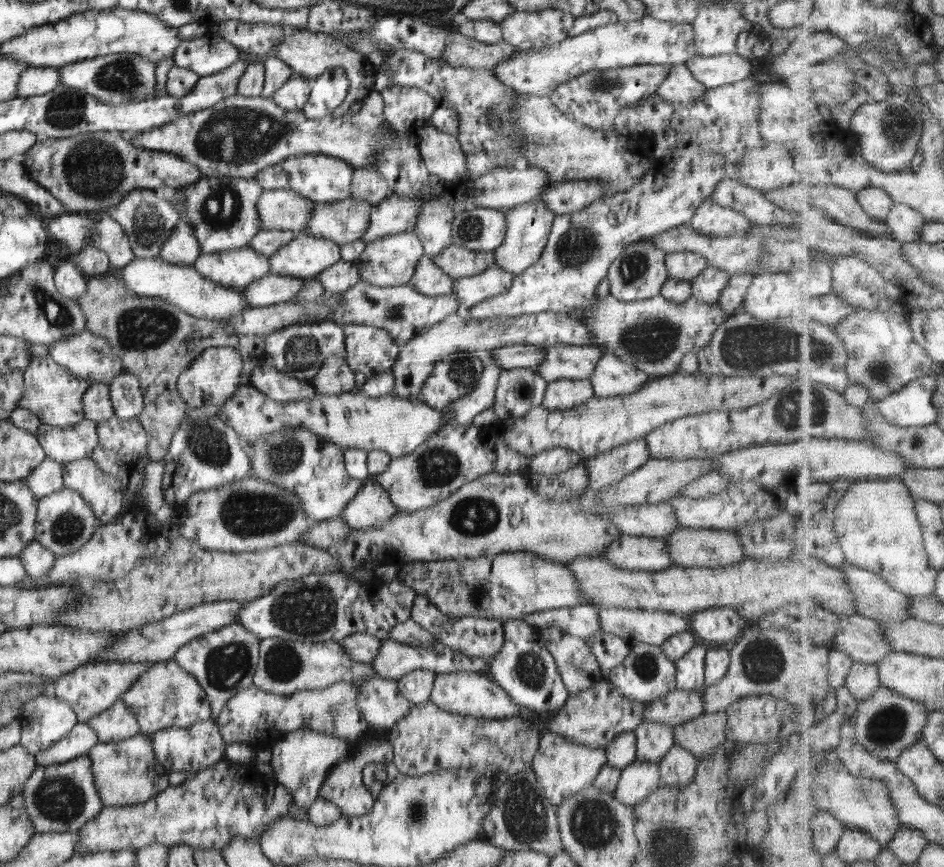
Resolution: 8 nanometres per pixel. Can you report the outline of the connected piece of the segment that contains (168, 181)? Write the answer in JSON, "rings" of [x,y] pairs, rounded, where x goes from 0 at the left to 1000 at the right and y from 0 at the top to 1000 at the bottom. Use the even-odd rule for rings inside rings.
{"rings":[[[124,151],[87,152],[66,160],[38,161],[25,176],[23,190],[33,208],[43,213],[56,228],[69,240],[69,245],[94,246],[119,240],[136,221],[143,218],[165,218],[167,215],[180,215],[183,218],[209,210],[214,203],[208,191],[191,182],[167,173],[154,173],[144,170],[138,161]]]}

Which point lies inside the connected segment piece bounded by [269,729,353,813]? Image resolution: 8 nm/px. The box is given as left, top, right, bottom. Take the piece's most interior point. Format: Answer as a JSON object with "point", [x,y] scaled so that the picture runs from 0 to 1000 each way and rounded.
{"point":[318,875]}

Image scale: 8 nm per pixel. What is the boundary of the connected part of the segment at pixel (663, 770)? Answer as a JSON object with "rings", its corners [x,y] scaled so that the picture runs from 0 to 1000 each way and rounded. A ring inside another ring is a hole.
{"rings":[[[712,860],[696,879],[700,905],[722,905],[729,901],[733,903],[738,890],[738,878],[728,865]]]}

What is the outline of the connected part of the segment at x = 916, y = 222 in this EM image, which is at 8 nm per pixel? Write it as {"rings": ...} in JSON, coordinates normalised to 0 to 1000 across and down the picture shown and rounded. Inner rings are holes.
{"rings":[[[950,233],[938,253],[944,260],[947,275],[954,279],[976,279],[983,253],[970,240]]]}

